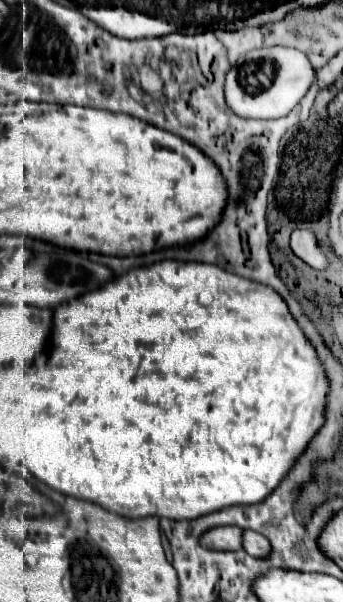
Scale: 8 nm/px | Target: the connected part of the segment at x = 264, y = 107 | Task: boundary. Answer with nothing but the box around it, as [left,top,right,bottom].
[225,47,313,119]

